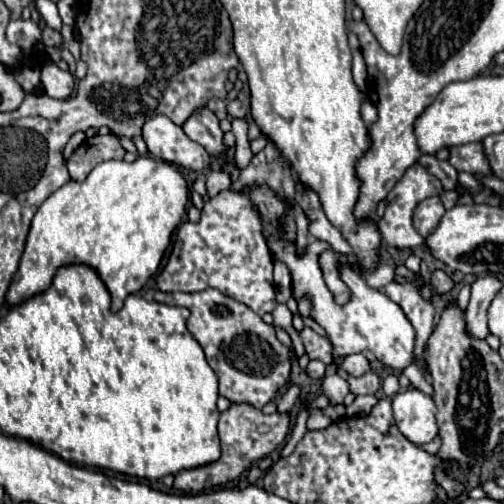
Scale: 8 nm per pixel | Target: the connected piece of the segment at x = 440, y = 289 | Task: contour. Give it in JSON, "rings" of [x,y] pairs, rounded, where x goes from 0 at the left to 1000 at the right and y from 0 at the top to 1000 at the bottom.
{"rings":[[[865,538],[857,546],[857,565],[861,565],[861,577],[865,581],[881,581],[881,577],[897,573],[897,554],[881,538]]]}

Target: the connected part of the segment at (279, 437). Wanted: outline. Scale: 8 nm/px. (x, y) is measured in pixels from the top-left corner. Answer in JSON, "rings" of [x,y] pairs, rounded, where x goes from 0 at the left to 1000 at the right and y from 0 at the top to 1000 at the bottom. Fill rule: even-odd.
{"rings":[[[460,800],[448,815],[437,819],[437,835],[433,835],[440,907],[429,919],[389,927],[389,931],[373,931],[373,935],[357,935],[345,946],[341,966],[353,970],[353,974],[365,974],[365,978],[393,982],[393,978],[421,974],[425,966],[437,966],[452,954],[472,950],[488,931],[496,931],[500,919],[536,903],[563,875],[563,867],[571,863],[571,847],[575,847],[571,819],[563,819],[563,823],[556,823],[556,819],[520,823],[520,815],[492,808],[492,800]]]}

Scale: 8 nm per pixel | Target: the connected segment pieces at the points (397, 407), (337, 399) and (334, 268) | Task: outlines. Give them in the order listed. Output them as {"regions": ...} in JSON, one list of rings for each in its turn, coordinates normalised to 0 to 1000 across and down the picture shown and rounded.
{"regions":[[[[806,772],[778,788],[782,831],[794,859],[825,883],[841,883],[869,863],[865,804],[853,784],[829,772]]],[[[647,744],[643,752],[639,752],[639,764],[635,764],[635,772],[639,772],[639,784],[647,784],[651,788],[651,796],[655,796],[655,804],[679,804],[679,796],[683,796],[683,788],[690,784],[690,756],[687,752],[679,752],[675,744]]],[[[651,494],[651,498],[635,502],[635,534],[639,534],[639,546],[643,546],[643,562],[659,577],[663,597],[671,605],[690,601],[690,593],[694,593],[694,577],[690,577],[687,562],[675,554],[675,534],[679,530],[694,530],[683,502],[671,502],[663,494]]]]}

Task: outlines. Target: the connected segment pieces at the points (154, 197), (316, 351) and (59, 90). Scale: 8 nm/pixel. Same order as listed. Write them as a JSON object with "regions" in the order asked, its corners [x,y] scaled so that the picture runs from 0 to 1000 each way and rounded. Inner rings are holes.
{"regions":[[[[290,308],[274,312],[266,323],[206,319],[190,327],[167,359],[131,363],[127,371],[107,379],[71,419],[52,474],[52,494],[40,514],[40,530],[16,569],[12,605],[40,605],[63,585],[91,577],[103,565],[103,554],[119,530],[163,522],[183,530],[198,546],[222,589],[222,617],[234,617],[246,593],[278,577],[290,565],[290,558],[313,538],[325,498],[337,486],[345,454],[357,446],[373,399],[377,395],[369,355],[345,327],[329,319],[302,315],[298,308]]],[[[603,649],[595,657],[595,669],[603,677],[603,688],[607,688],[607,700],[611,700],[615,712],[635,712],[647,724],[659,720],[659,685],[647,669],[635,669],[615,649]]],[[[91,129],[83,137],[87,181],[107,196],[135,196],[147,181],[147,153],[139,141],[115,137],[115,129]]]]}

